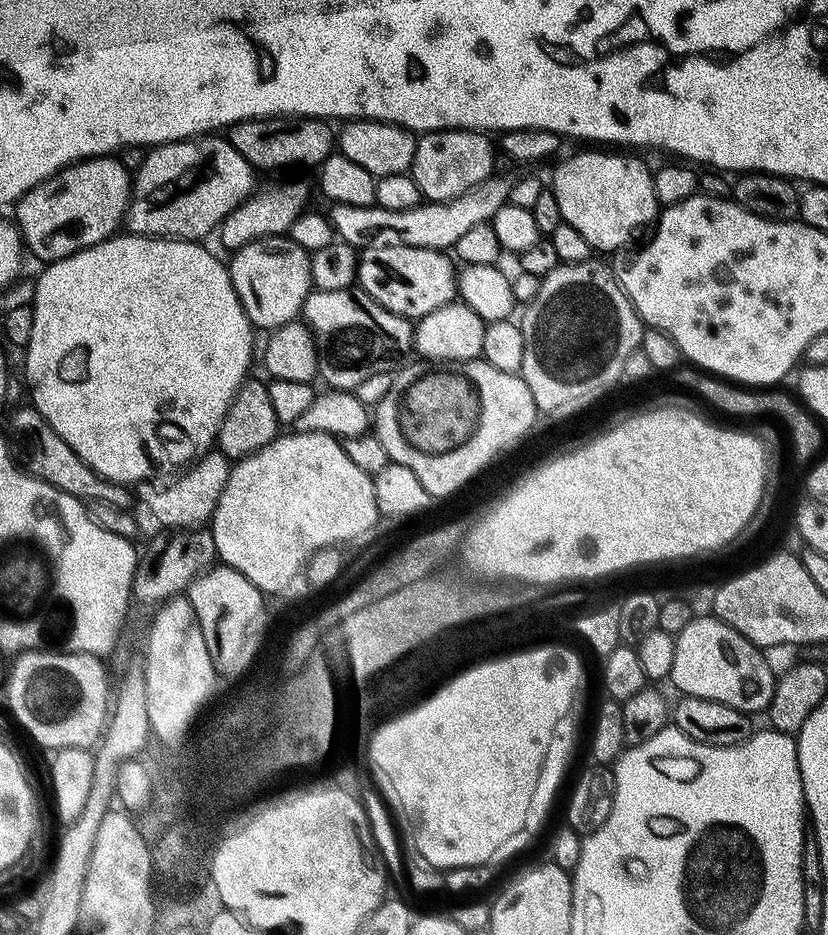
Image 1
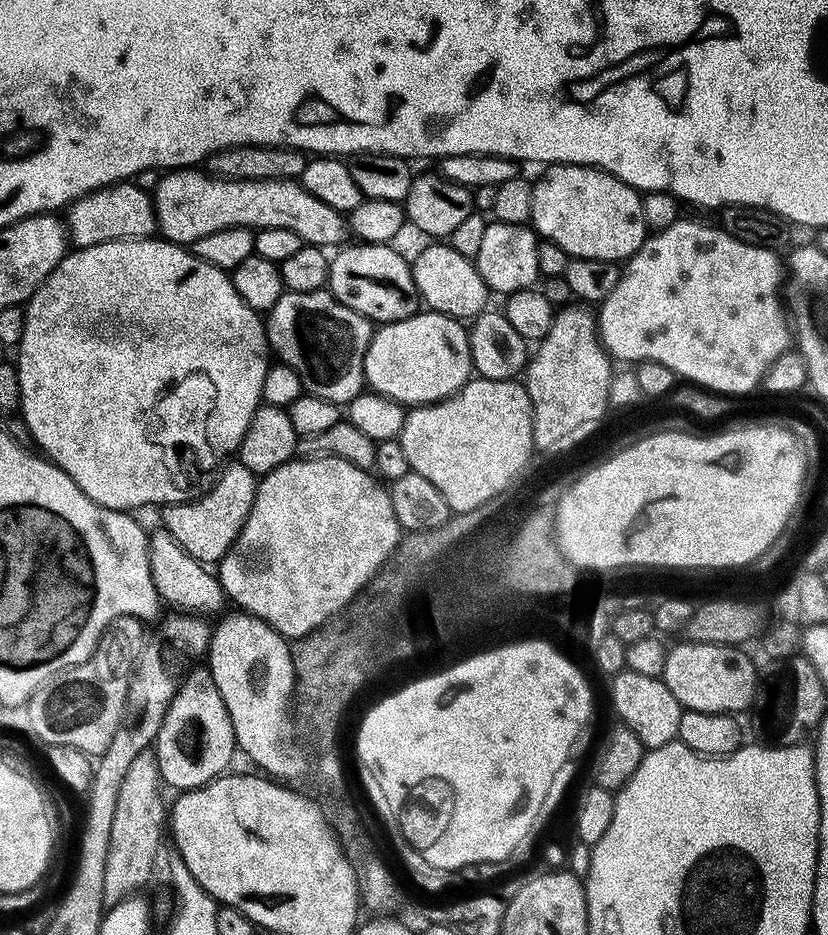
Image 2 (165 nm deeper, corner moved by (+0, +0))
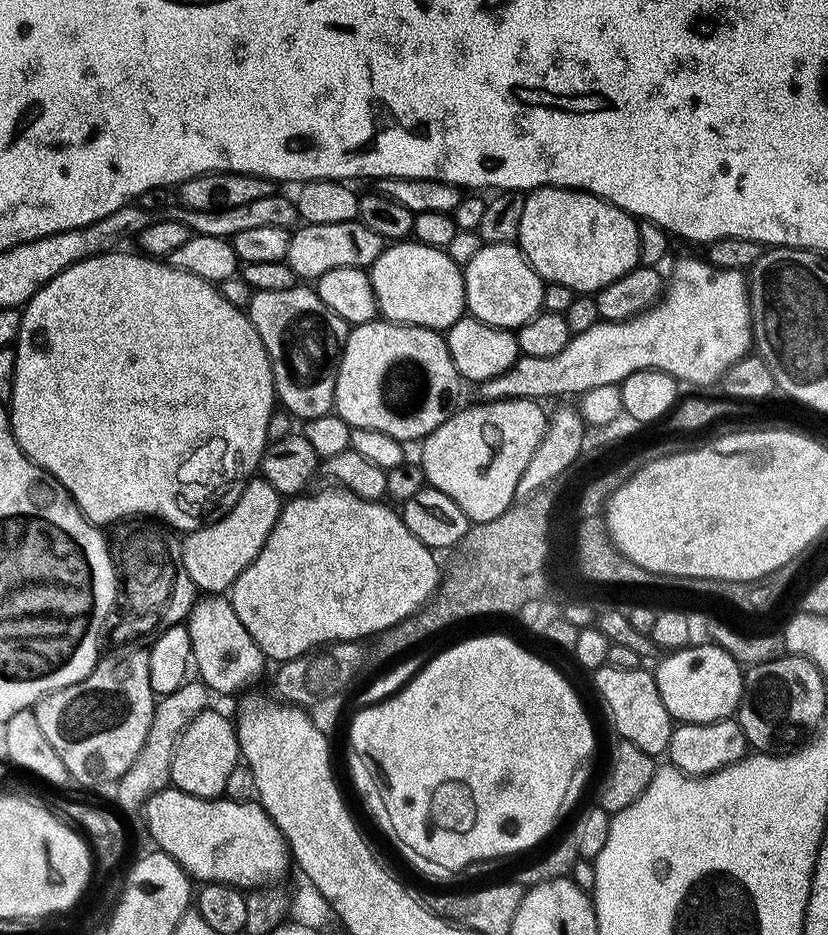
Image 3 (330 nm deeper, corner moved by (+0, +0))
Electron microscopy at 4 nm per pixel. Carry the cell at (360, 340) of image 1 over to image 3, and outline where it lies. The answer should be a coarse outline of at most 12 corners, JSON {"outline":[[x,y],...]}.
{"outline":[[315,290],[253,291],[279,407],[329,415],[350,331]]}

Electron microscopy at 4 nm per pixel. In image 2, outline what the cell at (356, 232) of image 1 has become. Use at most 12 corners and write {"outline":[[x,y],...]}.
{"outline":[[173,168],[154,187],[163,239],[227,228],[345,243],[345,217],[296,180]]}

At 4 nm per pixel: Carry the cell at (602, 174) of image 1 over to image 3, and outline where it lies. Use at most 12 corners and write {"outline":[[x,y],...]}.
{"outline":[[531,189],[516,240],[541,280],[607,288],[642,260],[637,221]]}

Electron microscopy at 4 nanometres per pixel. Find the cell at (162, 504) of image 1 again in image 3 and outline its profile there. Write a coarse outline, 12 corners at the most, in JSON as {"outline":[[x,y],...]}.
{"outline":[[249,479],[219,520],[183,537],[182,569],[224,594],[256,558],[282,497]]}

